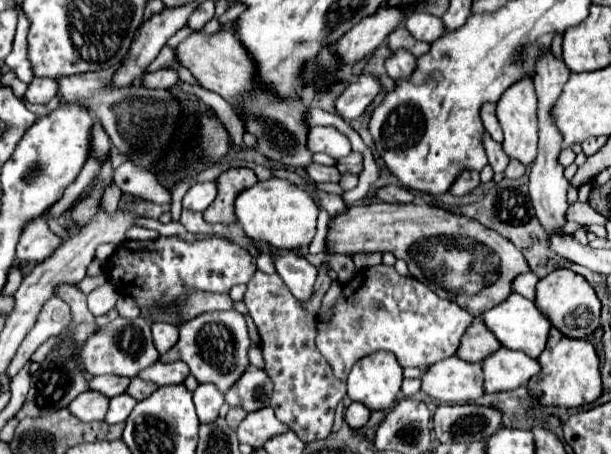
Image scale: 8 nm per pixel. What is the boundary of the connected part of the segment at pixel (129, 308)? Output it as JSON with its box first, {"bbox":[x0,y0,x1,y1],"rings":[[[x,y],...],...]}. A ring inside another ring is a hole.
{"bbox":[116,295,140,319],"rings":[[[119,295],[116,309],[121,317],[125,317],[127,319],[136,319],[140,315],[140,310],[134,299],[128,295]]]}

